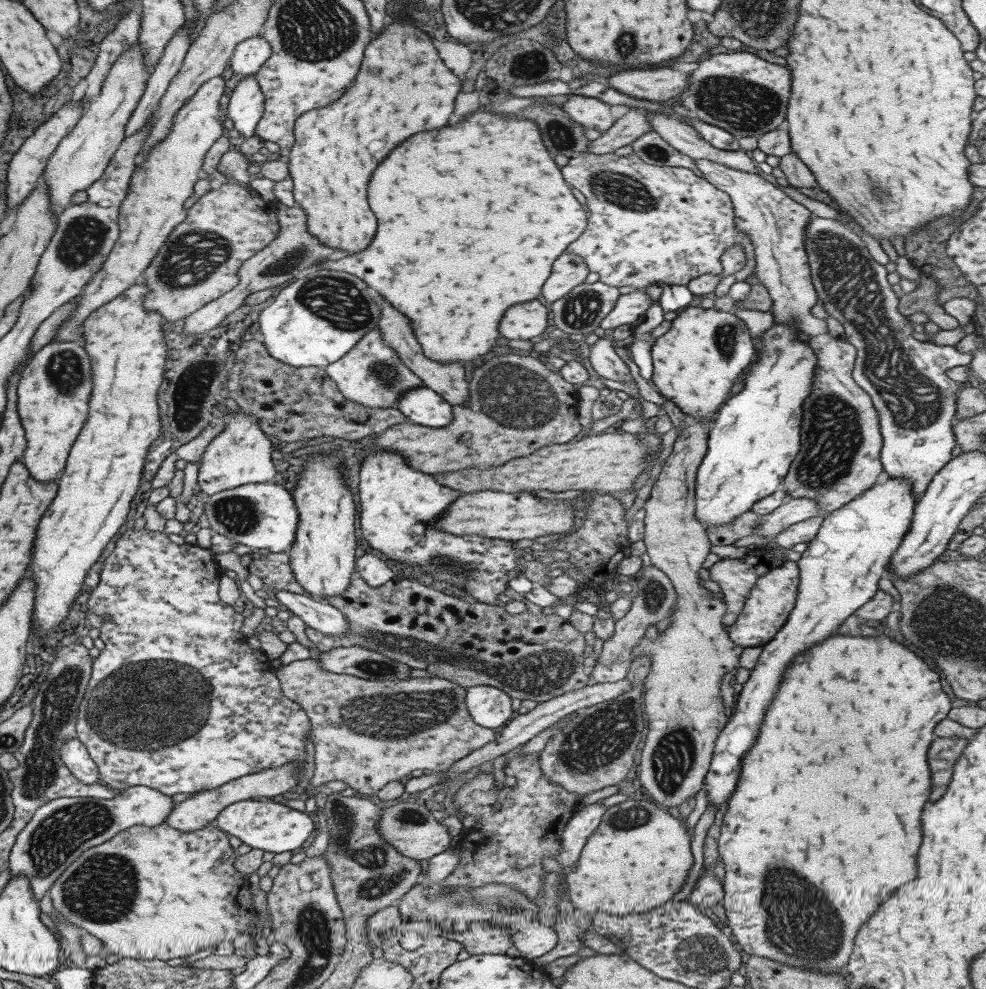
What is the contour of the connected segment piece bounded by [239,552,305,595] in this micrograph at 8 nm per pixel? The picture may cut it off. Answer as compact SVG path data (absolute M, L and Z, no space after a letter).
M247 552L239 561L249 575L261 579L263 586L273 592L285 590L305 595L305 590L295 582L288 564L288 553Z

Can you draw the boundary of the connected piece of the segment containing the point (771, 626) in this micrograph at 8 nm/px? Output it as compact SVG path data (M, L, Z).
M785 560L783 564L765 576L760 576L744 601L737 620L725 631L729 640L742 648L762 646L769 642L785 624L789 611L796 600L799 569L796 562Z

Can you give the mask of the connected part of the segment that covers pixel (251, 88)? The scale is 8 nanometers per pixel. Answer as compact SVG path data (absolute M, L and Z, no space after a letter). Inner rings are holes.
M253 76L241 78L235 84L227 106L227 118L242 138L254 135L254 128L263 112L264 97Z

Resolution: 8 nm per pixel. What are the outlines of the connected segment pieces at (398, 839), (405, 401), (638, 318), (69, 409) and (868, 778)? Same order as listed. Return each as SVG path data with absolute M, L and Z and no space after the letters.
M406 797L398 799L398 802L393 802L392 806L380 810L376 830L387 844L390 844L403 856L413 860L427 861L435 854L447 849L451 840L448 830L433 819L428 804L412 801L411 798Z
M415 387L402 392L396 400L396 409L406 416L407 422L431 428L447 426L453 414L453 406L427 387Z
M637 289L627 294L620 294L613 308L602 318L599 326L602 329L614 329L621 324L629 324L631 328L641 324L645 310L650 305L650 298Z
M71 341L47 343L28 360L16 386L16 409L27 441L21 460L32 479L55 481L83 423L91 392L91 361L84 348Z
M831 634L791 660L771 704L763 712L755 744L743 755L737 784L733 794L726 800L727 810L721 818L717 838L718 858L725 866L720 901L735 942L743 952L790 967L821 972L837 972L847 964L859 924L867 920L867 916L875 912L877 904L881 904L897 886L915 878L915 854L921 842L919 814L929 798L929 770L925 752L933 740L935 724L946 718L950 706L947 694L941 690L939 676L929 670L921 658L917 658L905 646L887 640L887 636L861 638Z

